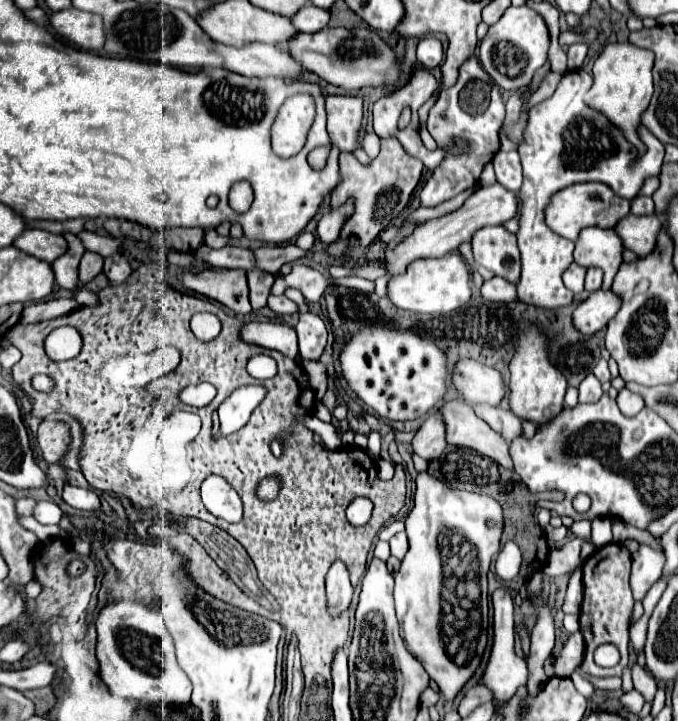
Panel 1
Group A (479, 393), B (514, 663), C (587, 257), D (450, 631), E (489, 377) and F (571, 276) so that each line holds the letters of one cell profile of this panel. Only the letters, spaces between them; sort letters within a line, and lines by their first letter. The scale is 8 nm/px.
A E
B
C
D
F

